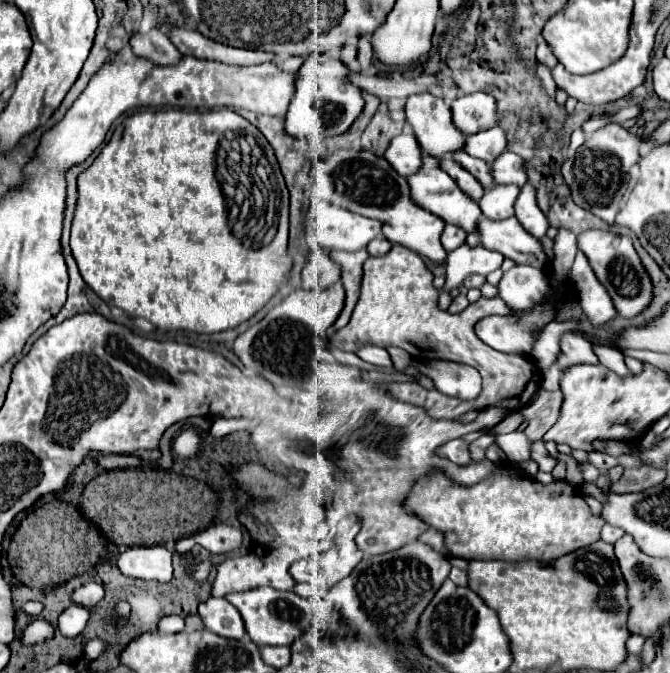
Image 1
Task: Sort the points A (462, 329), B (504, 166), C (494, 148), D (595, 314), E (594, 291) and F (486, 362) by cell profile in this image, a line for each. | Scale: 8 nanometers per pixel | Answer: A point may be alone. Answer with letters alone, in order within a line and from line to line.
A F
B
C
D E

